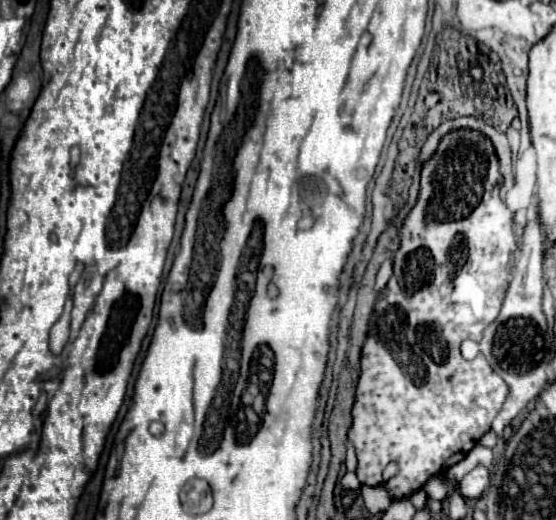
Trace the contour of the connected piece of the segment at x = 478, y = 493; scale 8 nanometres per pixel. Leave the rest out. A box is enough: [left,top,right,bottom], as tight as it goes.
[460,466,490,500]

